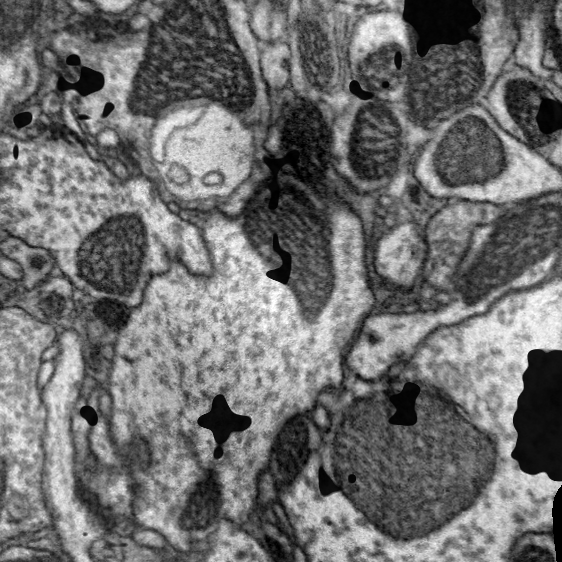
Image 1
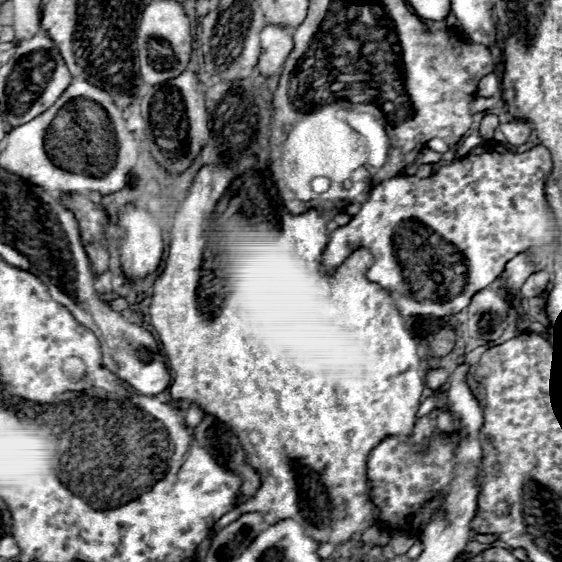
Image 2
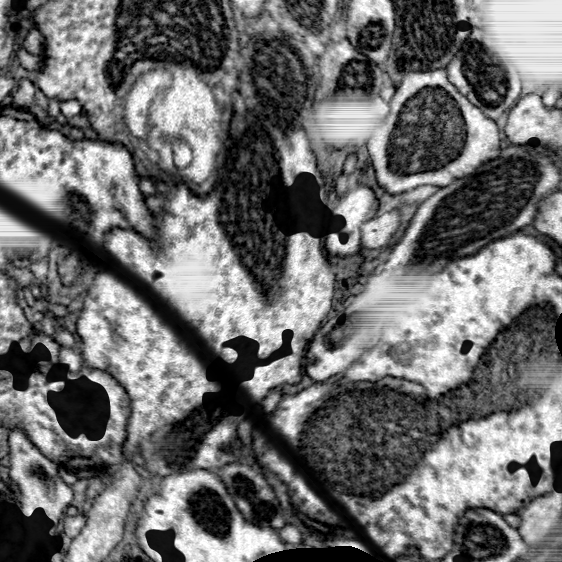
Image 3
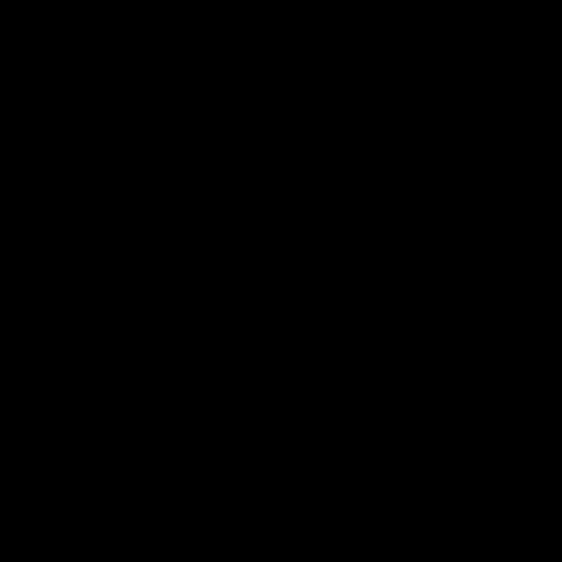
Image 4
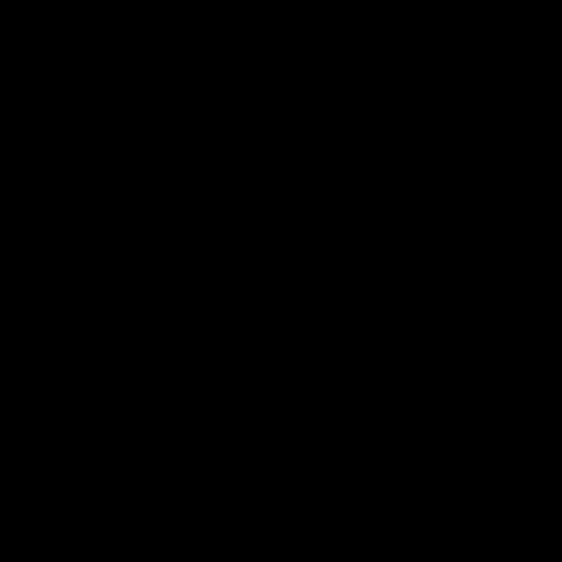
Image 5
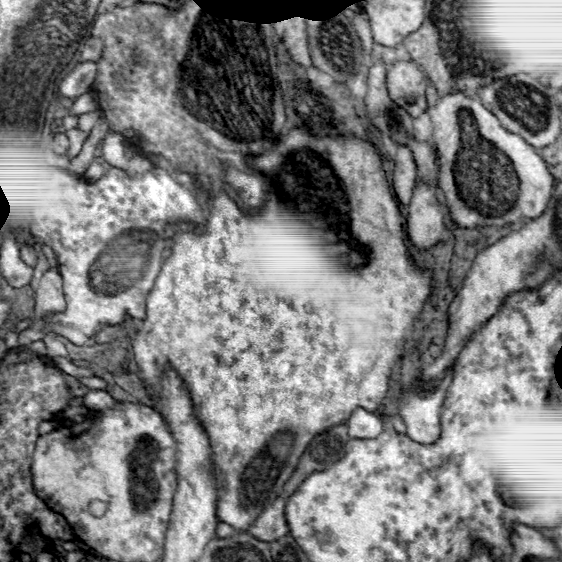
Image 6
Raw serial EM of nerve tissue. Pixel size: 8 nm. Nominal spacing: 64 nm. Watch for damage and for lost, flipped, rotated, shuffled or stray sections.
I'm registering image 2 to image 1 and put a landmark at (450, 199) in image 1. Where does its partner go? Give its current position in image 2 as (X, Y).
(99, 189)

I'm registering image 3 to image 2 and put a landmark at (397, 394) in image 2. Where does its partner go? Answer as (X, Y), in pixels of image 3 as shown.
(105, 338)

